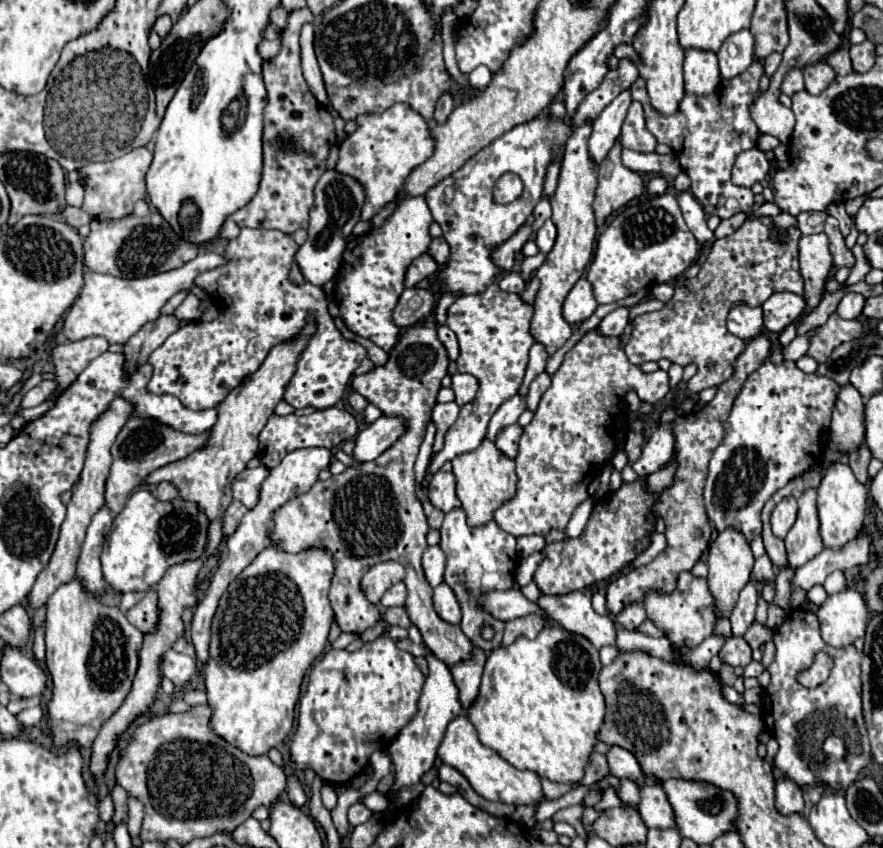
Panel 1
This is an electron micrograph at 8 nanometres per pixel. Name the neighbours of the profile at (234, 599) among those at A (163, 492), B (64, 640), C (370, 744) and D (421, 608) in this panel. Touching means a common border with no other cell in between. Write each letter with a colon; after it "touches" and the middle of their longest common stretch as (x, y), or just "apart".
A: apart
B: apart
C: touches (296, 709)
D: touches (333, 570)

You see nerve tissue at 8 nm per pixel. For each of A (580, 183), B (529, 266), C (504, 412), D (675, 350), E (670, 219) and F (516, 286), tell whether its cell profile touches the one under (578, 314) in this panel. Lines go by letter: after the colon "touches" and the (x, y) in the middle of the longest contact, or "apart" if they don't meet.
A: touches (563, 302)
B: apart
C: apart
D: apart
E: touches (591, 289)
F: apart

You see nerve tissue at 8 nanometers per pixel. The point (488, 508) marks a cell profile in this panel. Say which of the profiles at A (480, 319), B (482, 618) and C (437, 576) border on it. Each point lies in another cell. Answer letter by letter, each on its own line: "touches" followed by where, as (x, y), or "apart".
A: touches (469, 451)
B: touches (467, 520)
C: apart

